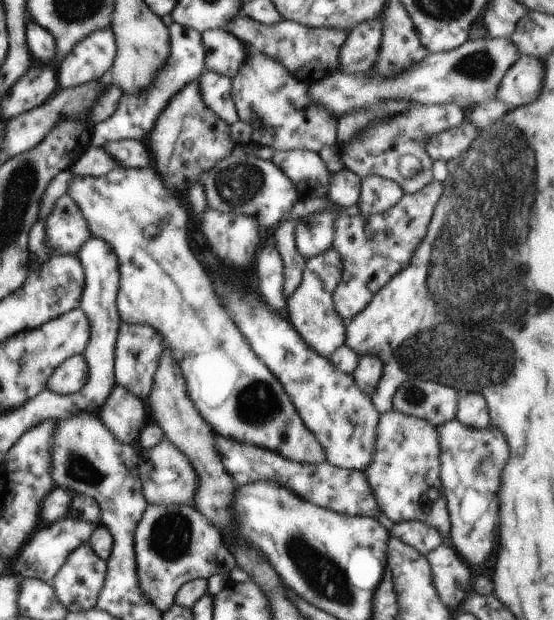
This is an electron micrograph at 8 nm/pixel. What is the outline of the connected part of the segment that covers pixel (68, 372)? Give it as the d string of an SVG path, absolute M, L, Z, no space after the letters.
M71 356L49 378L47 388L58 395L70 395L81 390L87 380L87 364L83 356Z

